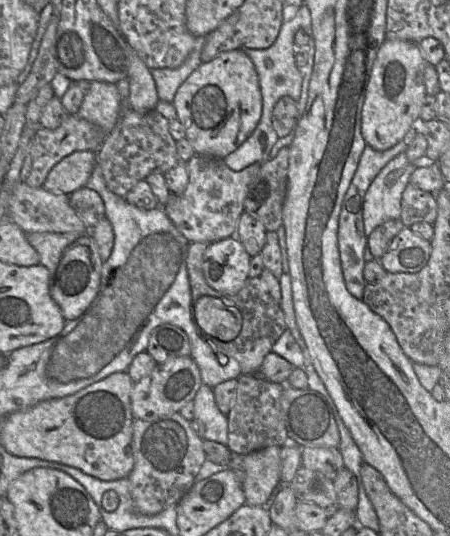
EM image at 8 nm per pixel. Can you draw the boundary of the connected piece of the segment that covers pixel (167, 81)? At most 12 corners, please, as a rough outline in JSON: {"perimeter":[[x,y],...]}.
{"perimeter":[[202,39],[179,67],[151,69],[159,100],[173,102],[200,66]]}

